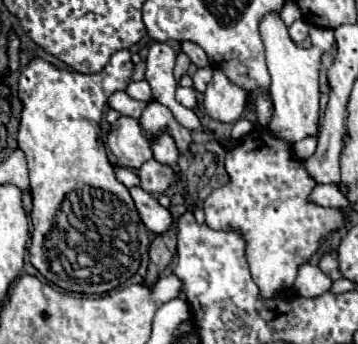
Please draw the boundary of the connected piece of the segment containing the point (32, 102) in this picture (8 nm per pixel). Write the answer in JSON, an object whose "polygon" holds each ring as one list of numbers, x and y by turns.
{"polygon":[[120,49,112,55,112,59,108,61,108,65,100,71,100,73,92,73,92,75,82,75,82,73,70,73,70,71,62,71,56,69,54,65,42,61,42,59,34,59,30,61,30,65,22,71,22,77,18,81,18,97,24,103,22,109,22,119,20,119,20,131,18,131,18,145,26,155,28,161,28,173,30,173,30,193,32,193,32,245,30,245,30,263,54,285,58,285,64,291,72,291,72,293,84,293,84,295,94,295,94,293,108,293,112,289,118,289,120,285,124,285,140,267,142,255,148,253,148,231,134,207,134,201,128,193,128,189,116,179,114,175,114,167,110,165,108,157,106,157,106,149,102,143,102,129,100,129,100,117,102,117,102,109,108,101,108,97,118,91,118,89,126,89,126,85,130,83,130,75,132,75,132,61,130,61,130,51,128,49]]}

